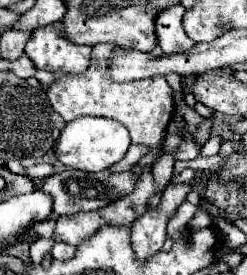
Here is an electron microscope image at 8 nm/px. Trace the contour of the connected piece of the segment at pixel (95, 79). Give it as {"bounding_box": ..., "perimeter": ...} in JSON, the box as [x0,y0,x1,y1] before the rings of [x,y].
{"bounding_box":[47,43,175,165],"perimeter":[[[107,43],[93,45],[91,65],[87,67],[87,71],[83,71],[79,75],[55,73],[59,77],[59,81],[55,81],[49,87],[47,97],[49,97],[49,103],[53,105],[53,109],[65,121],[75,121],[79,117],[93,115],[93,117],[107,117],[107,119],[115,119],[115,121],[123,123],[129,129],[133,143],[151,147],[151,153],[145,155],[139,161],[139,165],[151,163],[159,155],[163,131],[167,129],[169,121],[173,119],[173,109],[175,109],[173,89],[169,87],[169,83],[163,75],[129,81],[129,83],[115,83],[113,79],[109,79],[109,55],[113,55],[113,47],[117,47],[117,45],[113,45],[113,43],[111,45],[107,45]]]}

